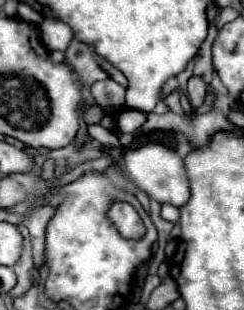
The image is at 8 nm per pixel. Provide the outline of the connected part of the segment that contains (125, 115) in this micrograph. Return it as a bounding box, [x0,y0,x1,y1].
[115,109,147,133]

